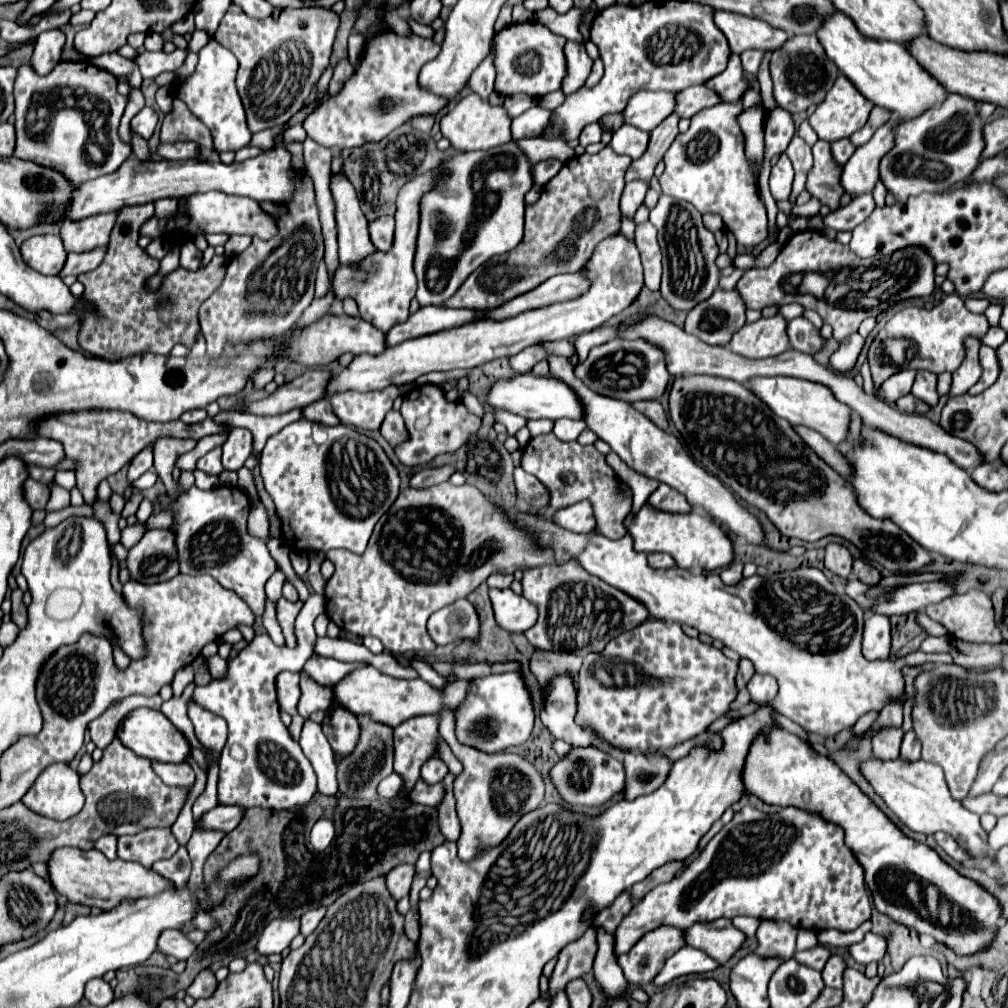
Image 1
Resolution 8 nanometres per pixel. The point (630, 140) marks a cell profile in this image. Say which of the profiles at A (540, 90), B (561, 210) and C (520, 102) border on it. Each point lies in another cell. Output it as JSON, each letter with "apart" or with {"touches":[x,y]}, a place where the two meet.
{"A":"apart","B":{"touches":[619,154]},"C":"apart"}

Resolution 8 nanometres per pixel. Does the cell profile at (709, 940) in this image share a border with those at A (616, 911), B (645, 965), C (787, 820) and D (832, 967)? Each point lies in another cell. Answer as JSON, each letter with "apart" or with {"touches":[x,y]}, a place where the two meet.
{"A":"apart","B":{"touches":[683,937]},"C":{"touches":[707,922]},"D":"apart"}

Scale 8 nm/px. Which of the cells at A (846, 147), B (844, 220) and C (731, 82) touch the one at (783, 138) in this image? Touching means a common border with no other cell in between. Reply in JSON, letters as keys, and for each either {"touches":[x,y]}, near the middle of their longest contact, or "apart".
{"A":"apart","B":"apart","C":"apart"}

